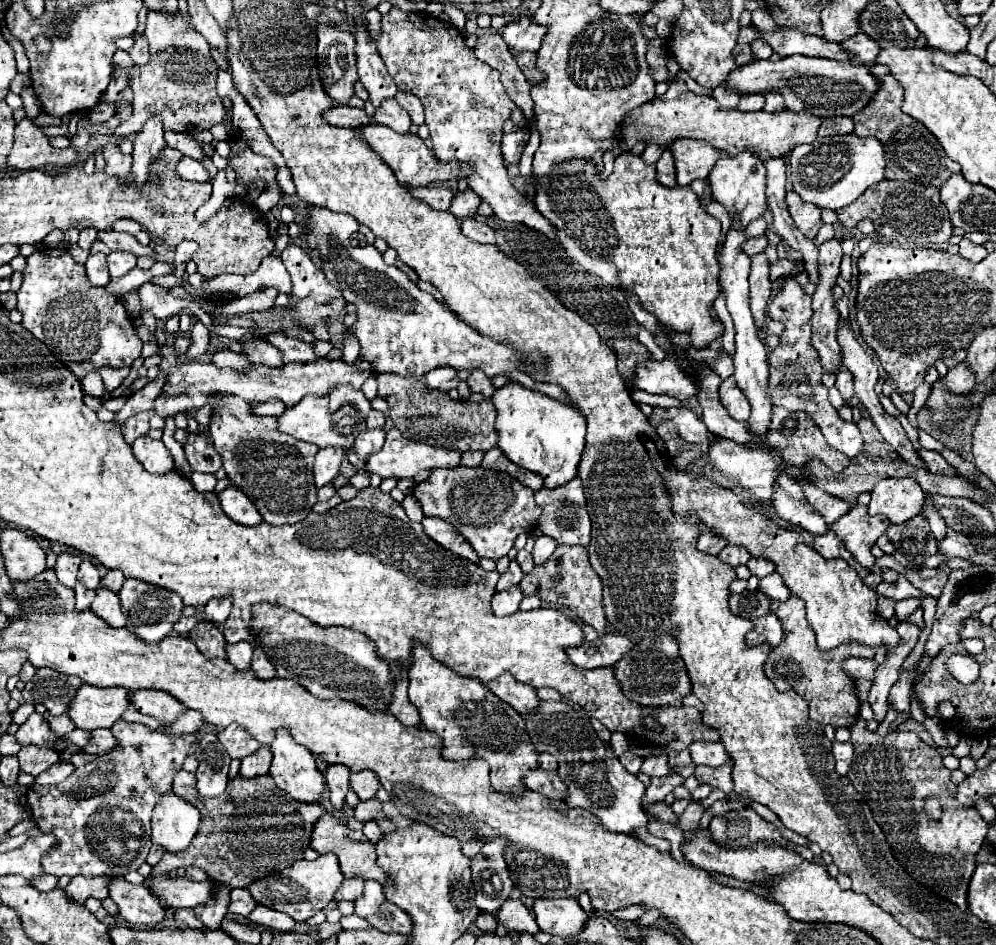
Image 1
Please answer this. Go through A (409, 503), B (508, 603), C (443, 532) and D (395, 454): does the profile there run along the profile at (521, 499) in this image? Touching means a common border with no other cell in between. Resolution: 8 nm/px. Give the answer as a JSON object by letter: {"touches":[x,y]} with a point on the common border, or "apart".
{"A":{"touches":[419,504]},"B":"apart","C":{"touches":[457,532]},"D":{"touches":[445,468]}}

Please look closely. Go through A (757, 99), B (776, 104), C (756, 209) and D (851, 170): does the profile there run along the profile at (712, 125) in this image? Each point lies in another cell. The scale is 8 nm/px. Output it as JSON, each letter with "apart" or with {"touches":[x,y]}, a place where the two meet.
{"A":{"touches":[748,111]},"B":{"touches":[774,112]},"C":{"touches":[741,152]},"D":{"touches":[802,143]}}

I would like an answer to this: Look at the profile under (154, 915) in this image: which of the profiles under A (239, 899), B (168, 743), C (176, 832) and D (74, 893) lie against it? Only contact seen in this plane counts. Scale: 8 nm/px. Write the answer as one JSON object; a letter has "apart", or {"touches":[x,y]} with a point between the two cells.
{"A":"apart","B":{"touches":[116,875]},"C":"apart","D":{"touches":[107,887]}}

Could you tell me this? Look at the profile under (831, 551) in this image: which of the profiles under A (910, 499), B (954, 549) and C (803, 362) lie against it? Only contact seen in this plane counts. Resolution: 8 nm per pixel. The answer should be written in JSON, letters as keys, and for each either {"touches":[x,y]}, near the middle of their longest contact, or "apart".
{"A":"apart","B":"apart","C":"apart"}

